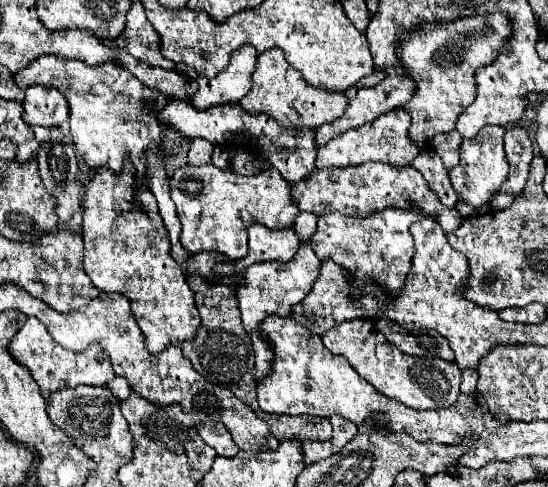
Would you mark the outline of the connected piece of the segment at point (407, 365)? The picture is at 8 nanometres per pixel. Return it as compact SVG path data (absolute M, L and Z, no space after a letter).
M347 320L323 334L323 344L331 354L345 356L357 374L375 386L381 394L409 408L439 410L451 406L459 396L461 370L457 362L427 356L407 356L399 348L391 346L391 342L387 342L379 330L375 330L373 320Z

